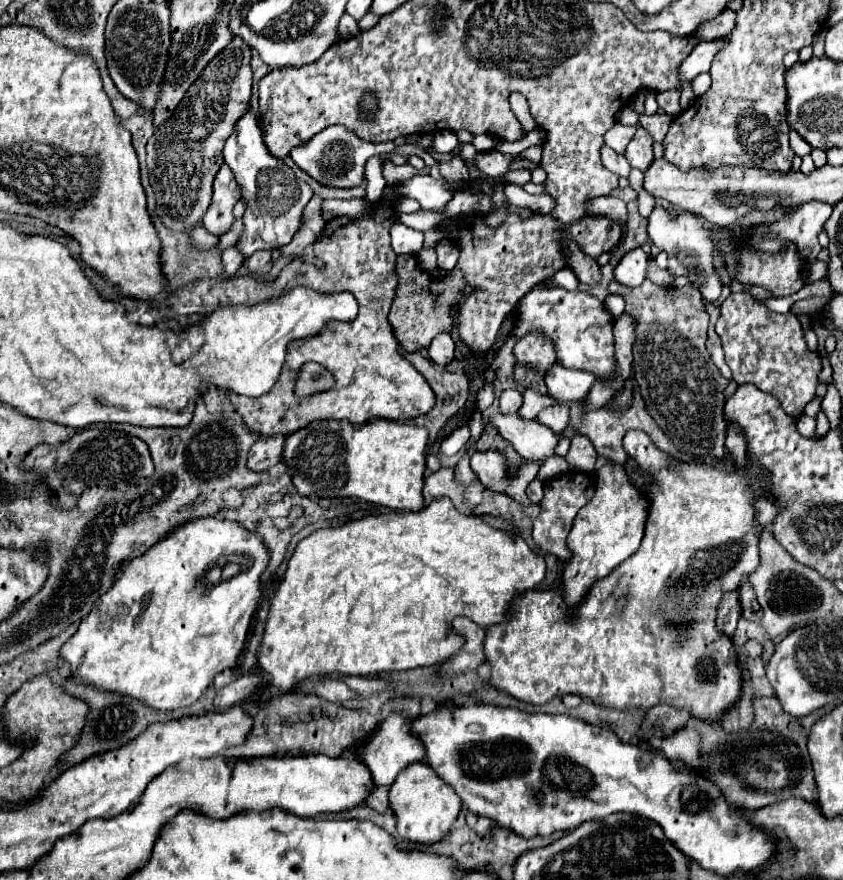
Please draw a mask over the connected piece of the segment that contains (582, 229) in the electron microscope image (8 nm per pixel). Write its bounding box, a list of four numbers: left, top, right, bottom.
[565,218,621,258]

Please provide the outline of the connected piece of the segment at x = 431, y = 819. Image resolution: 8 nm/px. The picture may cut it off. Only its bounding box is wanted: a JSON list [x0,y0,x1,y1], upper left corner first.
[389,762,461,844]

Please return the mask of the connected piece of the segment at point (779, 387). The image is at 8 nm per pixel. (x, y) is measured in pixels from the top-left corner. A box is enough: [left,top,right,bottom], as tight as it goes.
[715,292,823,418]

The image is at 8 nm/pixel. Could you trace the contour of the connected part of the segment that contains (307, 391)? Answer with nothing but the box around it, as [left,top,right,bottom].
[295,364,333,396]

